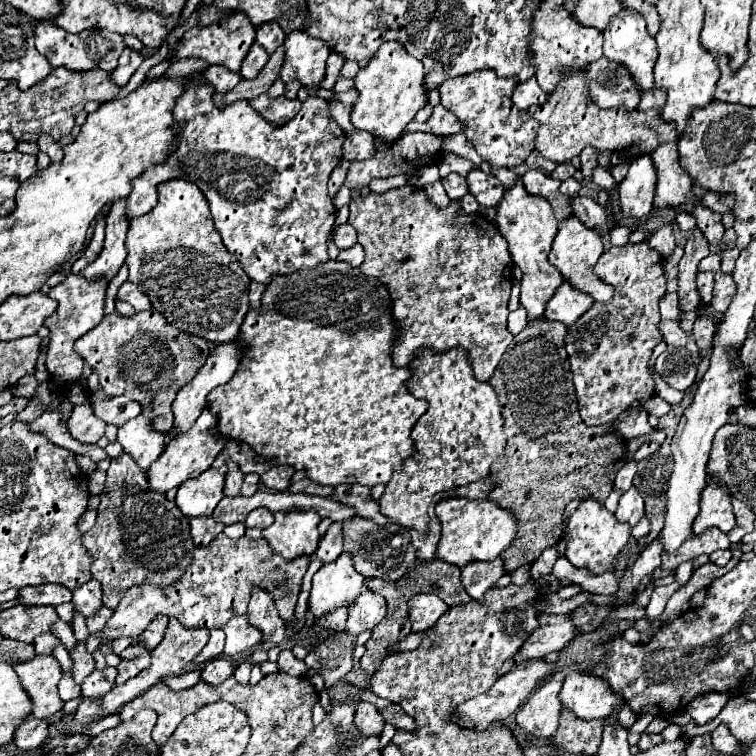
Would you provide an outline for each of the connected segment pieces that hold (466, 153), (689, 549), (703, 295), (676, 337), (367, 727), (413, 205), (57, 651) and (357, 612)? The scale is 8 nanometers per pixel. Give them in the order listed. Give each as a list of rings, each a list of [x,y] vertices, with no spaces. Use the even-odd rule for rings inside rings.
[[[458,133],[458,135],[452,135],[452,137],[444,137],[442,151],[454,151],[456,155],[470,159],[474,163],[474,168],[479,168],[480,163],[482,163],[482,157],[476,153],[474,145],[466,139],[464,133]]]
[[[716,527],[706,529],[702,535],[694,535],[686,539],[674,553],[662,551],[662,569],[676,569],[680,563],[690,561],[702,553],[712,553],[718,549],[730,549],[730,539]]]
[[[698,273],[696,283],[698,283],[698,293],[702,303],[708,305],[712,299],[712,289],[714,289],[714,273]]]
[[[660,321],[660,333],[662,339],[672,347],[684,347],[688,341],[688,335],[680,329],[676,321]]]
[[[356,703],[354,723],[358,725],[358,731],[362,731],[362,735],[380,735],[384,727],[384,719],[372,703]]]
[[[398,187],[382,195],[368,193],[366,197],[354,197],[350,201],[348,223],[358,231],[358,243],[366,253],[360,267],[362,273],[386,283],[392,297],[394,323],[402,327],[402,335],[398,335],[398,343],[394,343],[394,351],[390,353],[394,355],[394,365],[406,367],[416,351],[424,347],[446,351],[460,345],[472,359],[476,379],[488,381],[512,341],[506,317],[514,261],[510,259],[508,243],[496,225],[480,213],[466,215],[460,201],[450,201],[448,207],[440,209],[420,187]]]
[[[58,643],[56,647],[54,647],[54,651],[52,651],[52,655],[62,663],[62,667],[64,667],[64,671],[70,671],[72,669],[72,661],[70,661],[70,657],[68,657],[68,651],[64,649],[64,645],[62,643]]]
[[[364,587],[362,595],[350,607],[346,631],[358,635],[366,629],[374,629],[384,619],[384,615],[386,615],[386,599],[380,593]]]

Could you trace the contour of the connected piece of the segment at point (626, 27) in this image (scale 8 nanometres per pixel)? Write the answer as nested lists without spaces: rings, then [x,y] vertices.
[[[624,9],[610,21],[610,25],[602,31],[602,35],[604,35],[604,55],[616,63],[626,65],[626,69],[634,75],[638,87],[642,91],[648,91],[654,85],[652,69],[658,59],[658,47],[654,37],[646,31],[644,17],[634,9]]]

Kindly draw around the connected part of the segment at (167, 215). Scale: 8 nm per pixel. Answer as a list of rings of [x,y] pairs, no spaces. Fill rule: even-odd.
[[[184,179],[158,185],[158,205],[144,217],[130,221],[128,231],[130,281],[140,287],[168,323],[204,337],[210,343],[232,341],[248,313],[248,275],[224,247],[214,229],[208,201],[202,191]]]

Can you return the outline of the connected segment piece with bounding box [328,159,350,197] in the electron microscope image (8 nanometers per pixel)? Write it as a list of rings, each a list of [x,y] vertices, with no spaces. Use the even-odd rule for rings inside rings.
[[[342,159],[338,163],[338,167],[332,171],[332,177],[330,177],[330,183],[328,183],[328,189],[330,189],[330,195],[336,197],[336,193],[340,191],[340,187],[344,185],[344,179],[346,179],[346,171],[348,171],[348,161]]]

